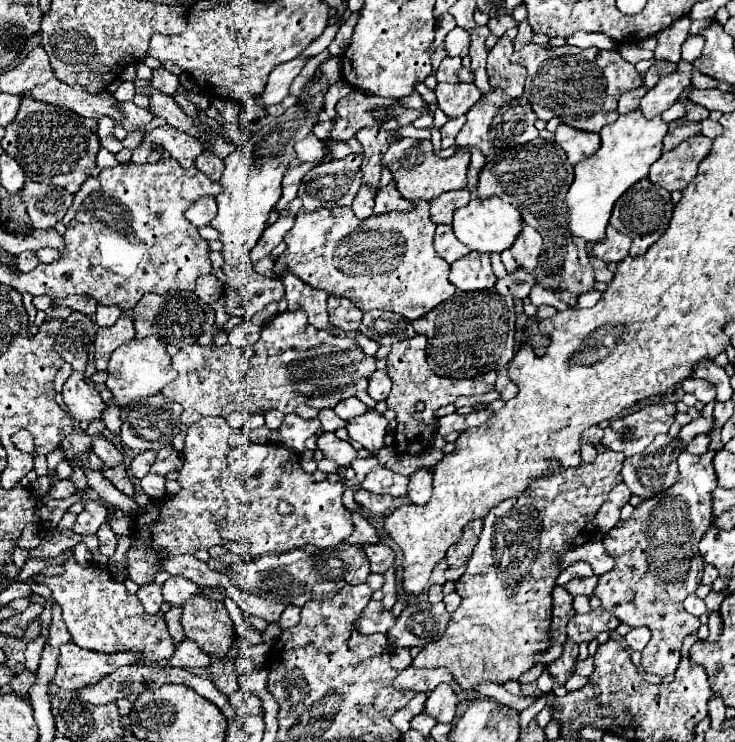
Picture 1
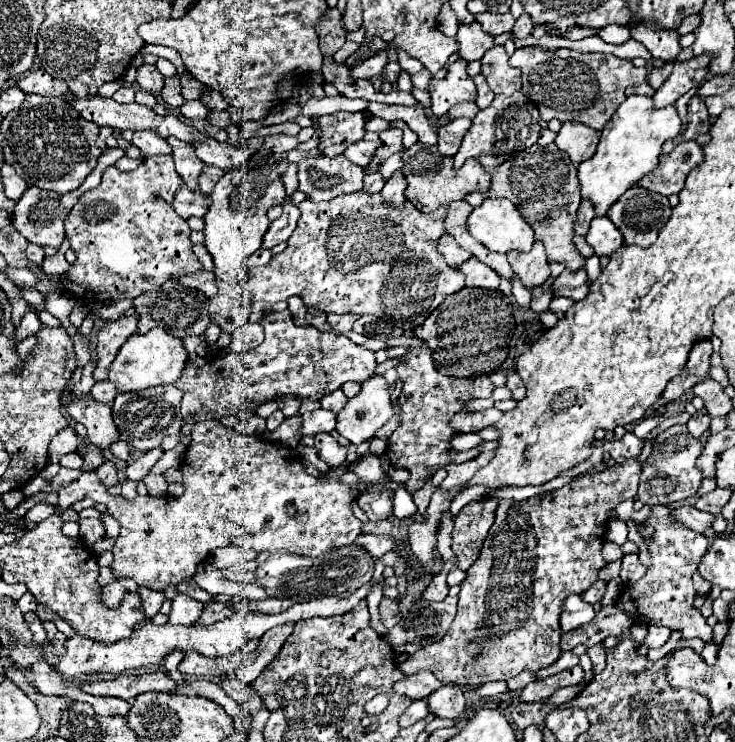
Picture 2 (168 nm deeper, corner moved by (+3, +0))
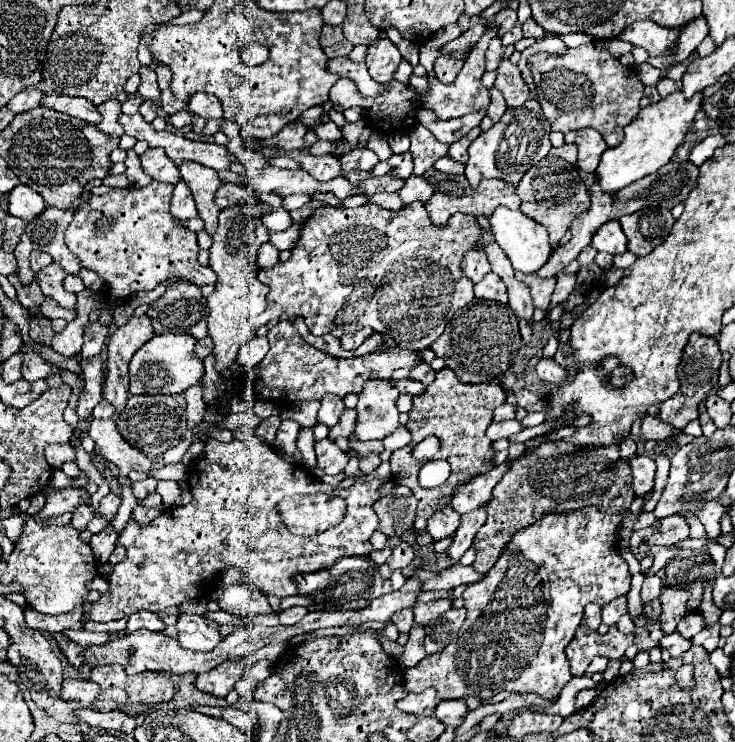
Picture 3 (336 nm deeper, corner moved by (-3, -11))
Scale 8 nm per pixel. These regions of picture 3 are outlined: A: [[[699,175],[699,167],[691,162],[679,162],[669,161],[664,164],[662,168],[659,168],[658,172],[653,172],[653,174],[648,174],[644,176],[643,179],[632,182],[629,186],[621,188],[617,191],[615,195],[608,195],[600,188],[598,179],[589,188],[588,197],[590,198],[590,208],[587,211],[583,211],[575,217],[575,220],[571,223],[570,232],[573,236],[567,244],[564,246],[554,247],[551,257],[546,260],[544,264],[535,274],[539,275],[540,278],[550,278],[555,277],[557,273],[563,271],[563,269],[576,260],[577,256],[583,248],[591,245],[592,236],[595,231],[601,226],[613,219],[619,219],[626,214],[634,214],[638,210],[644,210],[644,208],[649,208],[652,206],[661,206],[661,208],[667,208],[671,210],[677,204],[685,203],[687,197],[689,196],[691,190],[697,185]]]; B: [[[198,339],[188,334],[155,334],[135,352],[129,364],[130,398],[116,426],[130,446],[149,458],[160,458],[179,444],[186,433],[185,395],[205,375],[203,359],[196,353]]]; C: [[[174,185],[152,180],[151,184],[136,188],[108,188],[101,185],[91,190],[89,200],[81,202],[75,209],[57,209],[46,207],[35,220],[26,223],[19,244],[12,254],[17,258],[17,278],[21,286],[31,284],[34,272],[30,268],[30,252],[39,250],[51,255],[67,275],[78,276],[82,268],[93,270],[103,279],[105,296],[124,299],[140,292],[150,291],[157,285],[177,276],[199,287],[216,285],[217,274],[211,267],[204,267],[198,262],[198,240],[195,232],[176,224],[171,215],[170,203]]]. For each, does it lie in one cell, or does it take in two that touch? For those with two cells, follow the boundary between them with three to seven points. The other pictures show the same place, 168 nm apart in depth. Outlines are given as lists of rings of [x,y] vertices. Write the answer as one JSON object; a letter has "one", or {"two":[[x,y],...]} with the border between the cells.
{"A":"one","B":{"two":[[183,393],[156,393],[130,395]]},"C":{"two":[[76,208],[63,233],[63,241],[82,267]]}}

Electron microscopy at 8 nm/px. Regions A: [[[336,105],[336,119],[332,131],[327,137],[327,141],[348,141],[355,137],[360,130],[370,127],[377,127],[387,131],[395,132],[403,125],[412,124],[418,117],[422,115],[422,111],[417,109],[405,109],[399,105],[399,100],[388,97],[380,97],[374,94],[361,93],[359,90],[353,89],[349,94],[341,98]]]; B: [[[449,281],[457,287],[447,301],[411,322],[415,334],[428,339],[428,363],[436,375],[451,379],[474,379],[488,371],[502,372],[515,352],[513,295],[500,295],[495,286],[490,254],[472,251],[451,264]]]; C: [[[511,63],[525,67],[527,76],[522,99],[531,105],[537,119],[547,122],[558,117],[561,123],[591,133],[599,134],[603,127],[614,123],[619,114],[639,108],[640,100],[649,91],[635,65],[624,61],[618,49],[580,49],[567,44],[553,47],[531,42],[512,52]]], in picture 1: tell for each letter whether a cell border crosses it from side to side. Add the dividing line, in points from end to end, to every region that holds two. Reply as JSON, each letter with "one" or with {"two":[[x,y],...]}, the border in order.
{"A":"one","B":{"two":[[494,288],[475,290],[457,290]]},"C":{"two":[[643,84],[627,90],[618,99],[617,110],[619,113]]}}

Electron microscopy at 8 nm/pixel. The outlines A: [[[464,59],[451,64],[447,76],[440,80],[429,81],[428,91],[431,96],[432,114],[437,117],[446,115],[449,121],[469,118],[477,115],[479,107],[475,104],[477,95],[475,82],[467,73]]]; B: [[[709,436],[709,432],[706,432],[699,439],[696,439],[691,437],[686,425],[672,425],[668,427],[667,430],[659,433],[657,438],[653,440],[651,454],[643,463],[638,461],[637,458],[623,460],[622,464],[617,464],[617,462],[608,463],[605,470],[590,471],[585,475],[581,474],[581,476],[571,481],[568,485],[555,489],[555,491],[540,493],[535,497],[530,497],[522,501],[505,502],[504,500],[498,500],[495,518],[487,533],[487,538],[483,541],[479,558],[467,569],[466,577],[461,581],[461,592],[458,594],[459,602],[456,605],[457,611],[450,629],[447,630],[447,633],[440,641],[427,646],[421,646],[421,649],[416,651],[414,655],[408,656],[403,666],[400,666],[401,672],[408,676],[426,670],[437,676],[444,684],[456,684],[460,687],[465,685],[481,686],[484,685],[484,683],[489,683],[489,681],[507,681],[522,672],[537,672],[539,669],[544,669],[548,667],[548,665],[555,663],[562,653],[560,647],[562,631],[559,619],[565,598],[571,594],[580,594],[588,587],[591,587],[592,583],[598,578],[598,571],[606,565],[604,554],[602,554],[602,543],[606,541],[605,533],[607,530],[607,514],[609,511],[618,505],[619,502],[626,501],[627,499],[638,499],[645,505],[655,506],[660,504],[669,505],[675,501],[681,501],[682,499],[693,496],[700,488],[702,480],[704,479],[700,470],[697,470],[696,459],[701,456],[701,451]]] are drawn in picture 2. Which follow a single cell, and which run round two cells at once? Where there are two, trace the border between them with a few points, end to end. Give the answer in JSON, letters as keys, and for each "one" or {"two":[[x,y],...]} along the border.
{"A":{"two":[[474,101],[462,100],[457,102],[446,111],[446,114]]},"B":{"two":[[641,463],[638,481],[635,498]]}}

